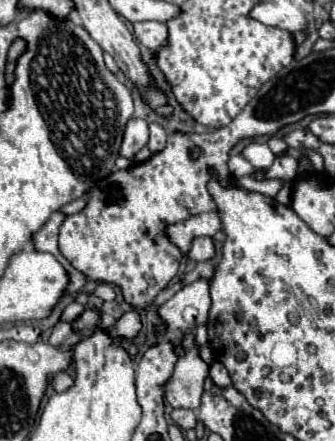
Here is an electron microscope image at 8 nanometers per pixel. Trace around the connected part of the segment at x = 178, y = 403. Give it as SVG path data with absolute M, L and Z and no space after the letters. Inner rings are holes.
M198 345L180 355L170 381L166 383L166 401L174 409L198 409L208 365L200 357Z

